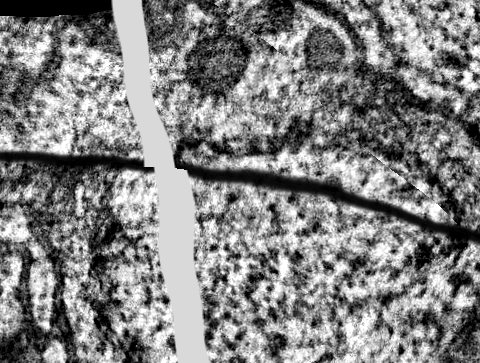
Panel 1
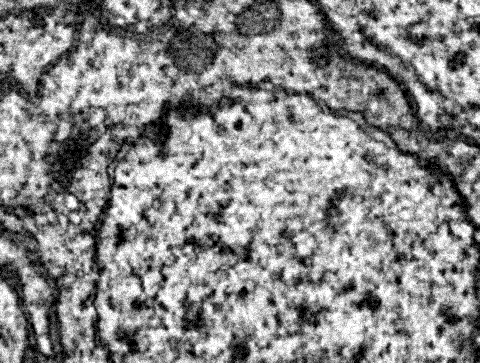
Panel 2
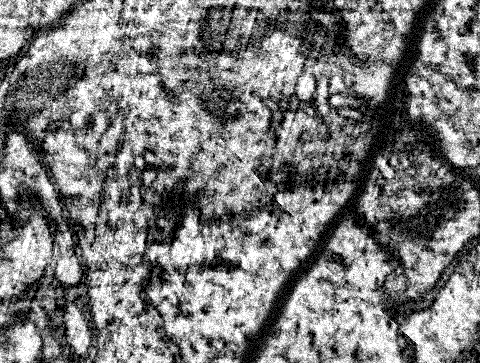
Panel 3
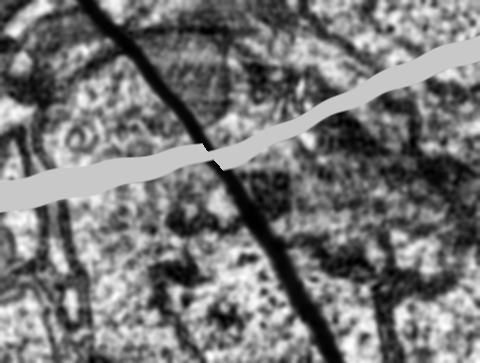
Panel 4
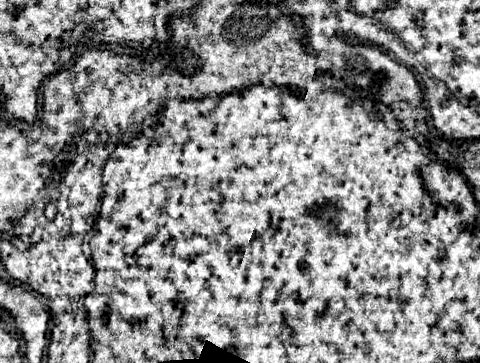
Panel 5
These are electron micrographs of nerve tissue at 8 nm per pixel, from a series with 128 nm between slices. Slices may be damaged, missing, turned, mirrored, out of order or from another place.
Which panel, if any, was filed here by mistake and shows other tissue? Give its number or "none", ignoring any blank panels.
none

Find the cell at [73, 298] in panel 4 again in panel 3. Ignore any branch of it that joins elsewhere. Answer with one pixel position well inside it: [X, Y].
[76, 325]

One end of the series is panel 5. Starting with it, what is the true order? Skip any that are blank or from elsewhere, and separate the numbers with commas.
5, 2, 1, 3, 4

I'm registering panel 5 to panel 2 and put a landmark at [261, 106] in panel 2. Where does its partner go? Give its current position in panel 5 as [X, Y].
[257, 117]

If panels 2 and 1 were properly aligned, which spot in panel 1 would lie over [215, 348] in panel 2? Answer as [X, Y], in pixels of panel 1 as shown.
[245, 343]

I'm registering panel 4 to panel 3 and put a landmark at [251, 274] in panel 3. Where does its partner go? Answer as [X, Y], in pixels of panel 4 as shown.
[239, 253]

